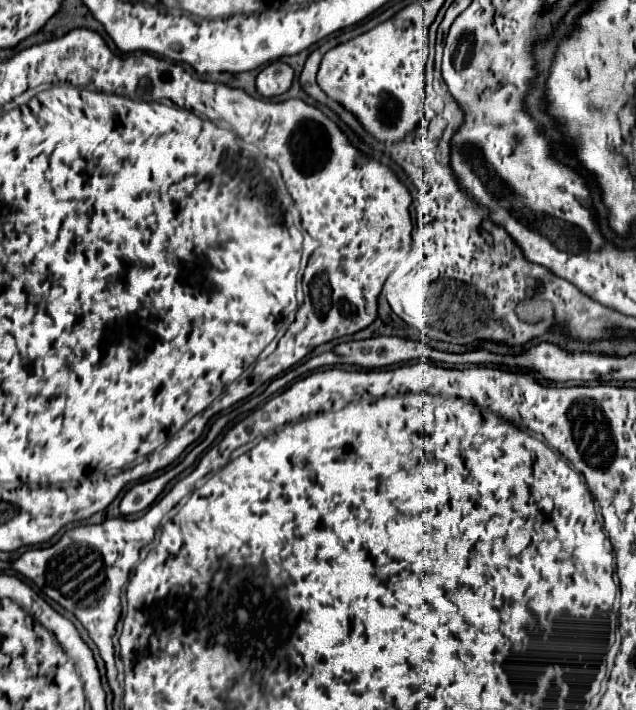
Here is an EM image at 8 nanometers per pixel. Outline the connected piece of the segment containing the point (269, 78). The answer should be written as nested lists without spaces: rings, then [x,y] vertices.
[[[270,62],[266,64],[258,78],[256,78],[256,88],[262,96],[280,96],[284,94],[294,80],[294,70],[286,62]]]

